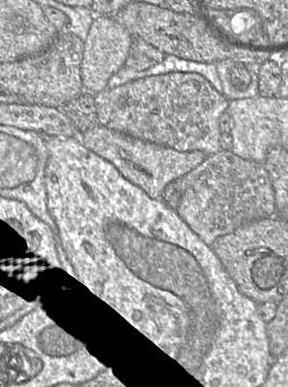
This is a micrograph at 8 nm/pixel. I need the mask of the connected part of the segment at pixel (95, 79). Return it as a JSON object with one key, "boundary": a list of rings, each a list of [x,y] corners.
{"boundary":[[[95,16],[86,39],[83,41],[83,53],[80,63],[82,91],[96,95],[107,88],[110,77],[124,66],[132,43],[128,30],[110,16]]]}

